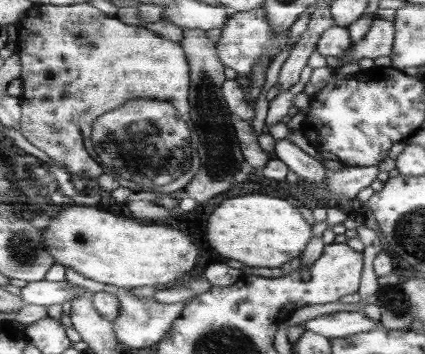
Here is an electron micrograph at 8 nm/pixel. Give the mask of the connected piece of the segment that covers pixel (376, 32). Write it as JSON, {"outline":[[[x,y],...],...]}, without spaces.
{"outline":[[[378,16],[368,35],[360,43],[354,44],[352,52],[347,57],[338,60],[338,68],[343,66],[348,58],[370,57],[374,60],[391,56],[395,48],[396,32],[395,21]]]}

